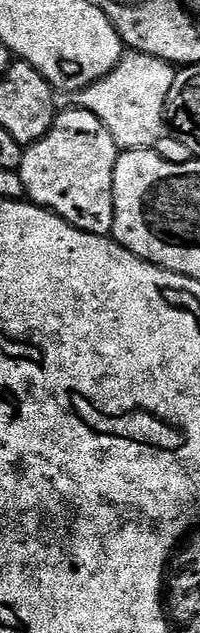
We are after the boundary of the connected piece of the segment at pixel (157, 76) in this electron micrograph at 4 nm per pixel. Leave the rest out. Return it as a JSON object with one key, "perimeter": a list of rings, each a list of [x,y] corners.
{"perimeter":[[[127,52],[118,66],[108,75],[69,94],[68,101],[73,108],[92,111],[112,135],[119,150],[153,149],[154,144],[164,135],[166,125],[166,100],[172,91],[175,66],[152,55]]]}

